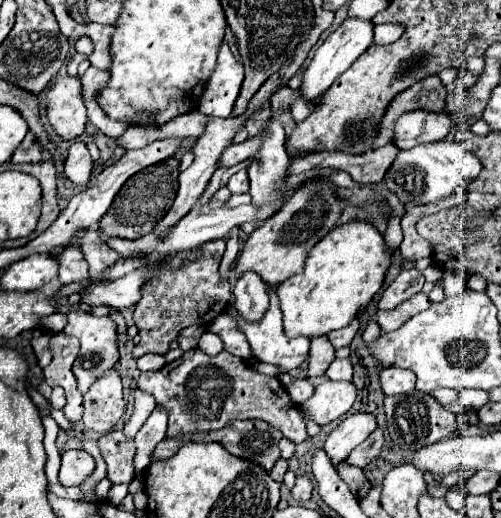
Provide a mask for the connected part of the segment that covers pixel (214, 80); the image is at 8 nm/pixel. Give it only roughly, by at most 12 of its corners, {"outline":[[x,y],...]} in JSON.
{"outline":[[227,42],[201,96],[199,112],[229,118],[243,66]]}

